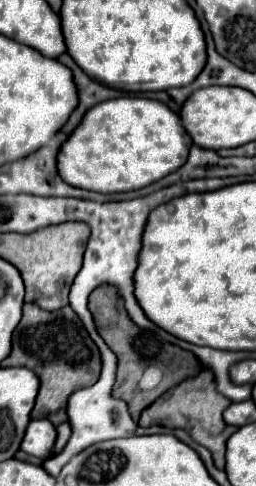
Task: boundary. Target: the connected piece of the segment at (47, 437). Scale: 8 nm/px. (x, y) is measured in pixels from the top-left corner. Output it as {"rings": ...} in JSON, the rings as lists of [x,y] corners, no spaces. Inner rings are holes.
{"rings":[[[37,419],[27,425],[27,433],[21,443],[21,451],[39,457],[39,459],[49,459],[53,455],[53,445],[57,439],[57,431],[53,423],[47,419]]]}

